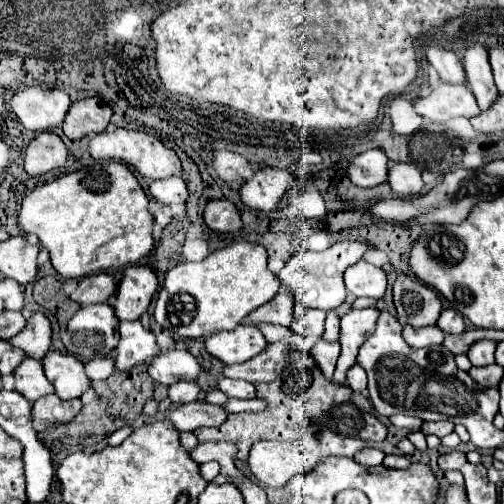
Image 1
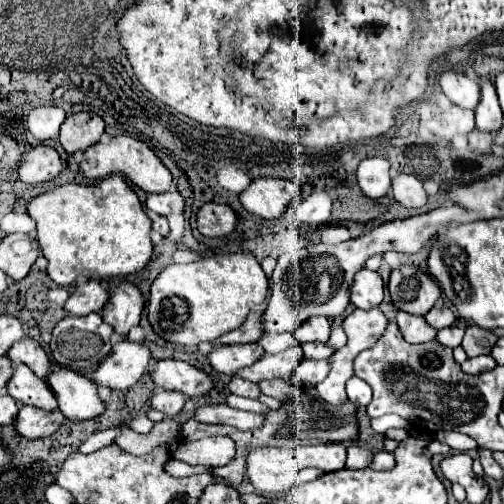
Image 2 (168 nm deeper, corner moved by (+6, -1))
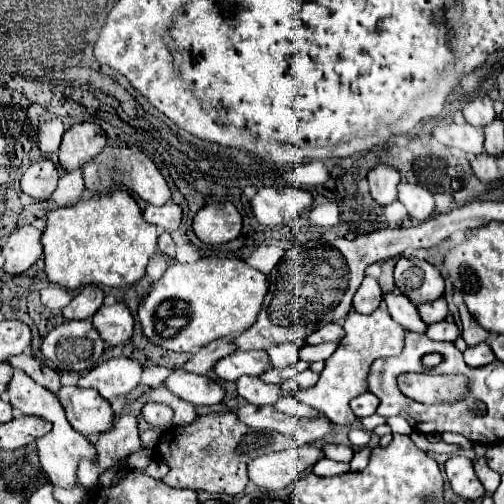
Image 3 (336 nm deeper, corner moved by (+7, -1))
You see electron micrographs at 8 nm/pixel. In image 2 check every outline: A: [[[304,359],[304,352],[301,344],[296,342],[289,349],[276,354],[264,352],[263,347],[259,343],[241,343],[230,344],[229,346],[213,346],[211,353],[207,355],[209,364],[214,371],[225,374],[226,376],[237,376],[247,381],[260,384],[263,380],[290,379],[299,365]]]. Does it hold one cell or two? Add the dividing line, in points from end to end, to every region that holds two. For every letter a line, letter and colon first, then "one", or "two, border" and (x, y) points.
A: two, border (264, 352), (258, 359), (244, 366), (234, 375)

